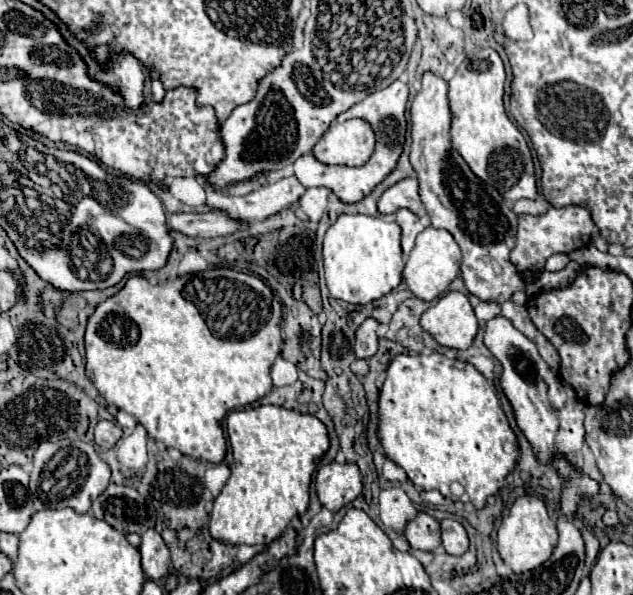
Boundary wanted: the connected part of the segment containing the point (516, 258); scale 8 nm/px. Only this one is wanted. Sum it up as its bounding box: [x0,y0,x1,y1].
[510,204,594,272]

